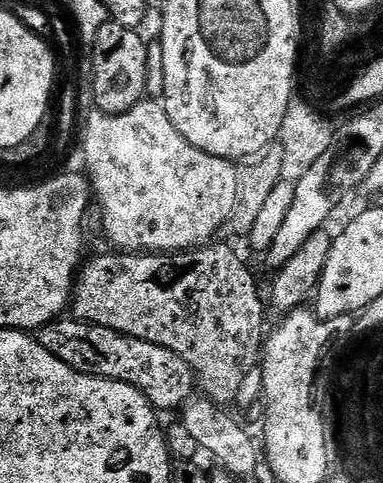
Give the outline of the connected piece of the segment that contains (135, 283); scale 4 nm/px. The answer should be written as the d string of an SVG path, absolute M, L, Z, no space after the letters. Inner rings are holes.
M212 241L182 253L111 253L115 255L88 258L71 292L70 314L81 323L113 329L177 353L194 372L198 390L212 403L227 405L239 391L240 405L251 407L263 393L263 373L256 367L265 339L265 329L259 326L259 308L265 299L259 296L254 275L230 245Z

